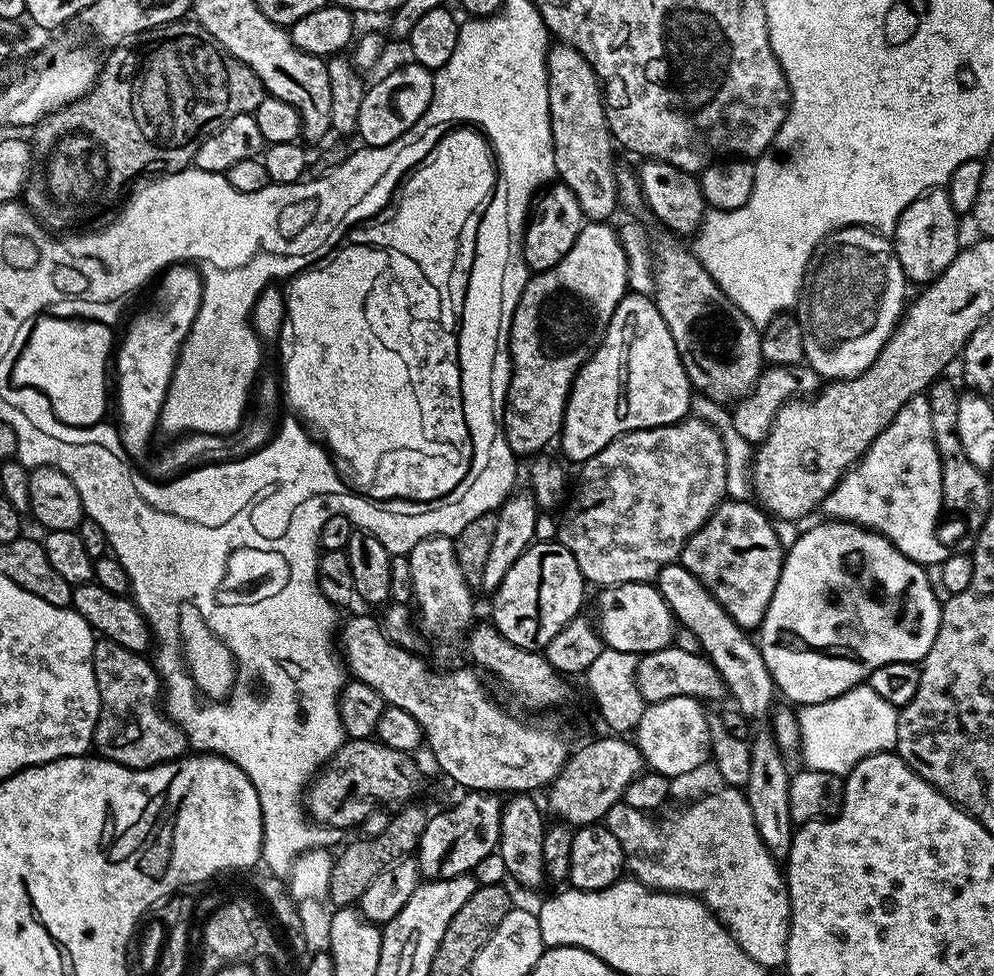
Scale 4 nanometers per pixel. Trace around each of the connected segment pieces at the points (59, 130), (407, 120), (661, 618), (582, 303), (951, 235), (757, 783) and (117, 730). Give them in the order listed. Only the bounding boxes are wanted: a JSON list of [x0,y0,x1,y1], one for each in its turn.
[[22,19,266,230],[356,62,434,148],[594,583,678,654],[502,223,629,457],[894,187,962,286],[746,730,794,862],[92,638,189,768]]

